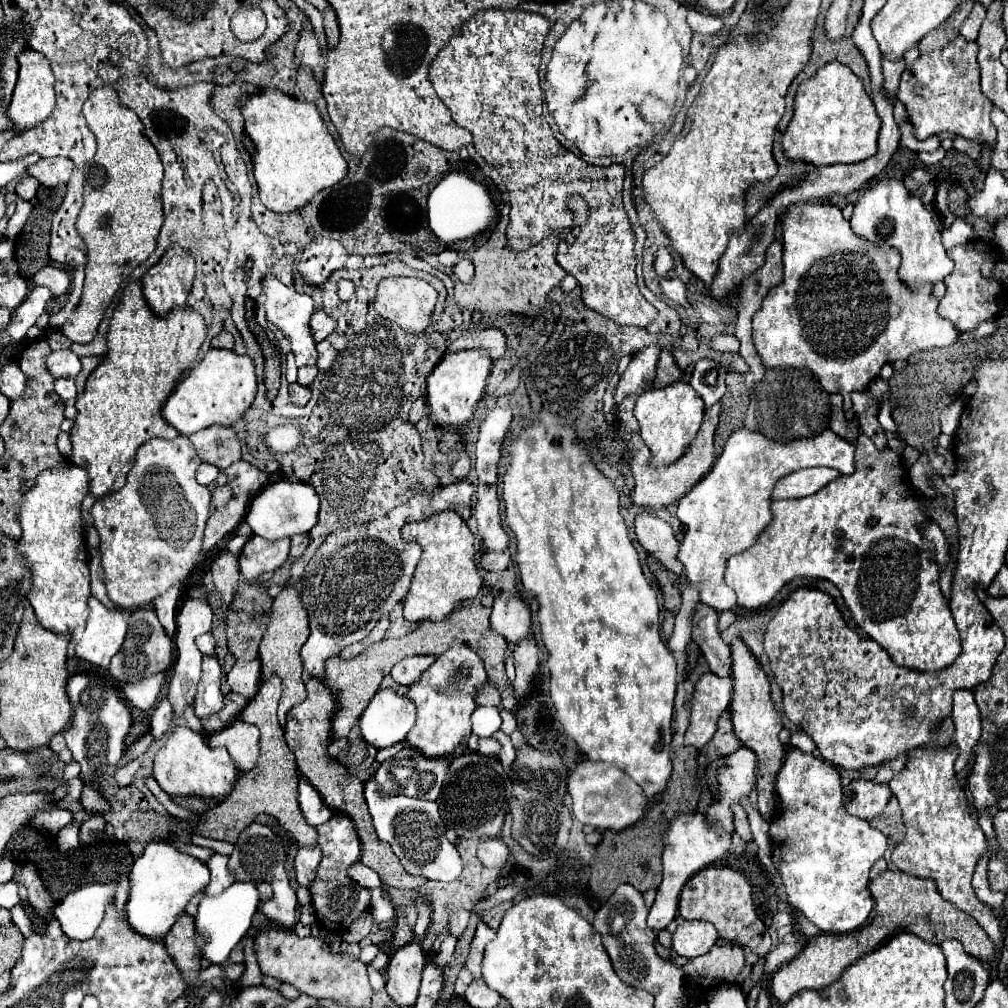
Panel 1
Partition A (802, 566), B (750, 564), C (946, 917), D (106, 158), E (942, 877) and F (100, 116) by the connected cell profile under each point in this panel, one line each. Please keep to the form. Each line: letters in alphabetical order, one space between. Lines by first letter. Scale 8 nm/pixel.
A B
C
D F
E

